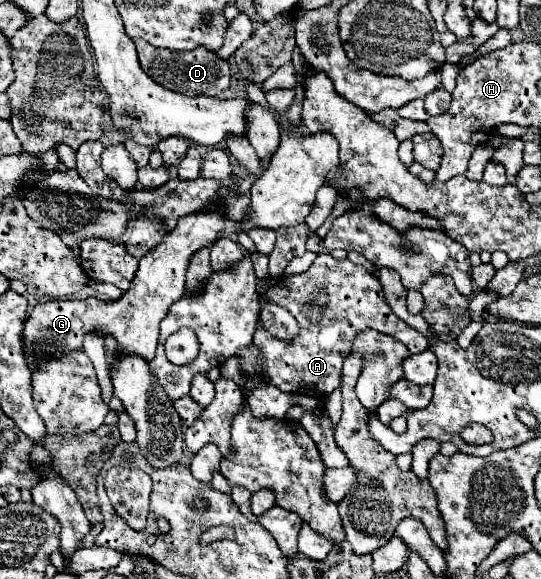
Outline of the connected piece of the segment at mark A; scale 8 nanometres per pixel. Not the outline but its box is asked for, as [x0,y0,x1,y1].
[253,254,429,398]

